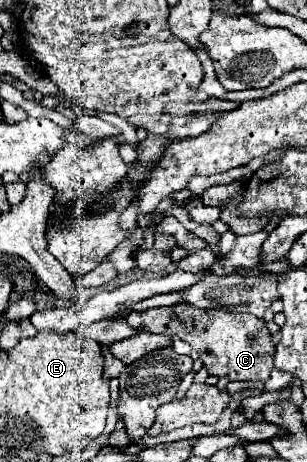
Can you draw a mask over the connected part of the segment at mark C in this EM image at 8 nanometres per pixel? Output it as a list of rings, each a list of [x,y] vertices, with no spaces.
[[[178,304],[144,311],[141,327],[149,333],[179,337],[189,343],[199,353],[209,375],[215,377],[229,377],[229,381],[265,381],[275,367],[275,345],[271,343],[271,333],[265,327],[265,321],[255,315],[235,315],[225,309],[199,309],[193,305]]]

